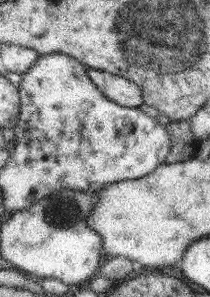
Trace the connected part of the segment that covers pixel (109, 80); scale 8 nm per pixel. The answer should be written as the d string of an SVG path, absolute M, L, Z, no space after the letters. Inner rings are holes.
M87 68L90 80L108 99L126 108L138 108L143 104L144 94L136 83L124 77Z

